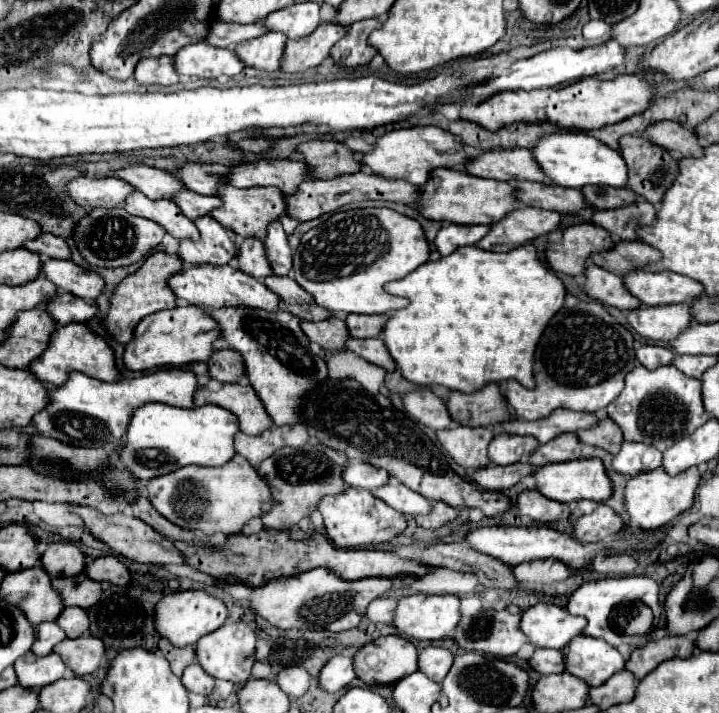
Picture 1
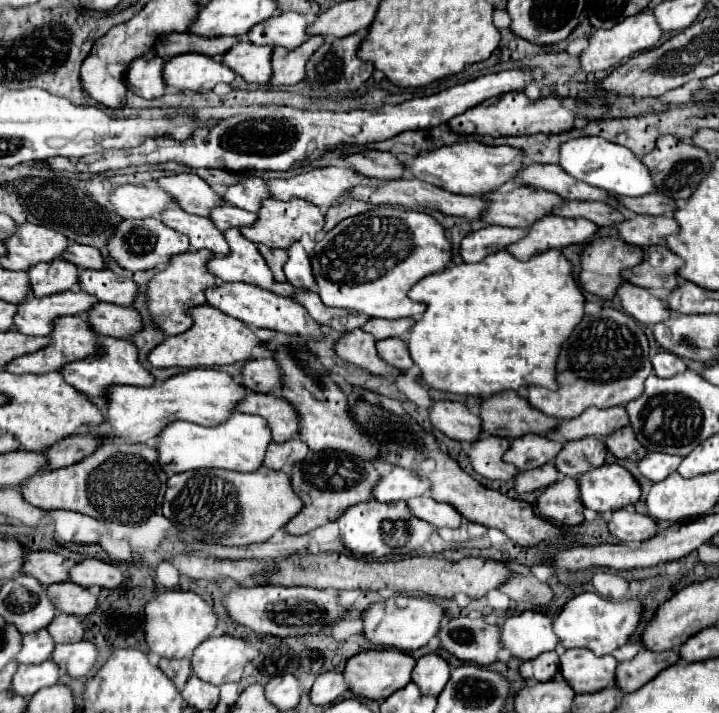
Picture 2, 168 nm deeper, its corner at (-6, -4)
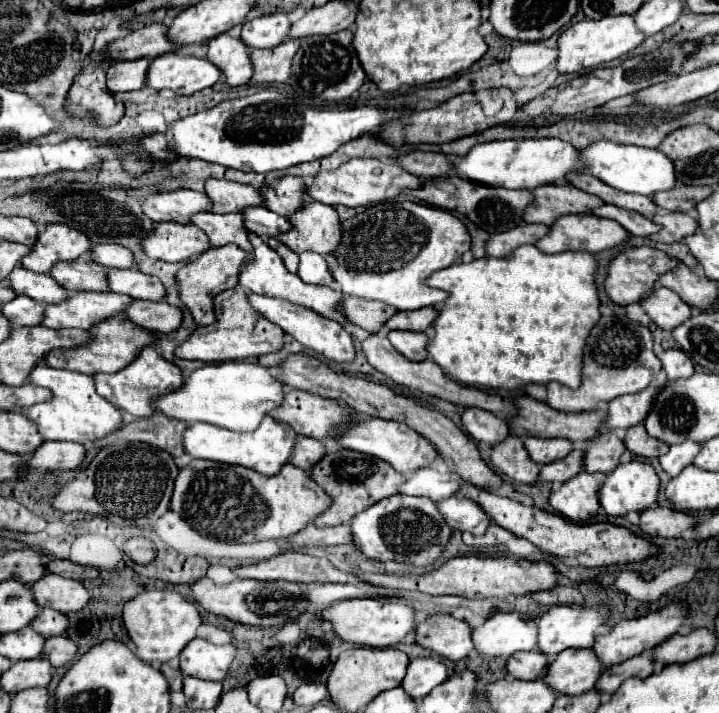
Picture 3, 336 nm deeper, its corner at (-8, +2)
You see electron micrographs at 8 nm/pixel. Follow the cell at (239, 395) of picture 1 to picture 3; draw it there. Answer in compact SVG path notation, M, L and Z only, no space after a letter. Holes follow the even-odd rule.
M292 390L284 394L282 404L268 412L268 416L288 424L296 434L324 440L324 436L332 432L332 424L344 420L344 412L348 410L348 406L340 406L338 402L320 398L318 394Z

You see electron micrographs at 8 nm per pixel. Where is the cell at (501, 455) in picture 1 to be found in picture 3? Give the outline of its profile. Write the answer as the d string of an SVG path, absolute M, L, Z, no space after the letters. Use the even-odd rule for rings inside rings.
M524 438L524 446L536 464L560 460L572 450L572 442L564 438Z

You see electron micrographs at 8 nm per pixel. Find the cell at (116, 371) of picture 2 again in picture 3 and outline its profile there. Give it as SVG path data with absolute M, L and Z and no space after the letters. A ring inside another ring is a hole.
M146 346L136 354L136 358L126 368L118 370L114 374L102 374L102 372L92 374L92 380L96 384L96 392L102 398L106 398L108 402L112 402L118 408L124 408L132 416L144 418L144 416L152 414L152 408L148 408L148 400L152 400L152 396L162 396L162 392L176 390L180 386L182 374L180 374L178 366L160 358L152 346Z

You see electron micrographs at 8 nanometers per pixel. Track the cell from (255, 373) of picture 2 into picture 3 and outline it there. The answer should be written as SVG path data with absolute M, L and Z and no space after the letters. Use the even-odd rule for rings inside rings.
M292 354L278 368L280 368L278 380L286 388L306 390L306 392L318 394L322 398L344 400L346 406L354 408L360 414L376 416L376 418L384 418L384 420L396 420L396 422L402 422L402 424L410 426L412 430L416 430L420 436L424 436L428 442L432 442L436 446L436 452L442 456L442 460L446 462L450 472L460 476L464 482L470 482L470 484L482 486L482 488L498 488L502 484L500 476L496 476L486 466L486 462L482 462L474 440L470 440L452 420L442 416L438 410L420 406L412 398L396 394L394 390L390 390L384 384L376 384L372 380L366 380L366 378L360 378L360 376L350 376L350 374L344 374L344 372L334 372L322 360L318 360L314 356L308 356L308 354Z

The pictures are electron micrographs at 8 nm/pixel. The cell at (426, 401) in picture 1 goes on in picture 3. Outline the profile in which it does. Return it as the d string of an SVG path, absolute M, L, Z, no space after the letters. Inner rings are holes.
M456 404L456 412L462 420L464 432L470 434L476 442L484 442L484 444L492 446L492 444L498 444L500 440L504 440L506 434L510 434L506 420L498 418L496 414L492 414L488 410Z

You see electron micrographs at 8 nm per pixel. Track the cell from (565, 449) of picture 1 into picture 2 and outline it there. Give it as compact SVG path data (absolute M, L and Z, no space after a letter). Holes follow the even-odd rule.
M582 438L582 440L566 442L562 452L556 456L554 464L556 464L558 472L562 472L564 476L578 478L586 470L604 466L606 458L608 458L608 450L606 450L604 440Z

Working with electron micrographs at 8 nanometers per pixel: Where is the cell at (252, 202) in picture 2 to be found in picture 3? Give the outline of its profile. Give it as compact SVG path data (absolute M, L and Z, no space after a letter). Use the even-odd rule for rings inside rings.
M280 176L260 188L262 202L272 212L288 216L304 202L304 182L298 176Z

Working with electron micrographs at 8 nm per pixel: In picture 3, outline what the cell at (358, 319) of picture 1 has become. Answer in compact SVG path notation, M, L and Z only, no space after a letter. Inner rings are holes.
M432 306L412 310L412 312L396 312L386 324L386 330L410 330L410 332L426 332L430 322L436 318L436 310Z

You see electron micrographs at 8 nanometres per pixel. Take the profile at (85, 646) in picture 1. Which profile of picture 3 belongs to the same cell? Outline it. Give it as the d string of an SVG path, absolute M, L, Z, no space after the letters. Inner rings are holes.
M56 636L48 638L44 644L42 656L52 664L52 666L68 666L70 660L74 660L78 654L78 646L74 640L68 636Z

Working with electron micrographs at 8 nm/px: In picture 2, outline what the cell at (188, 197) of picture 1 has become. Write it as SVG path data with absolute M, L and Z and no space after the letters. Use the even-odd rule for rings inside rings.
M216 206L210 214L210 220L220 228L220 230L228 230L228 228L242 228L242 226L252 226L256 222L256 214L254 212L246 212L242 208L236 206Z

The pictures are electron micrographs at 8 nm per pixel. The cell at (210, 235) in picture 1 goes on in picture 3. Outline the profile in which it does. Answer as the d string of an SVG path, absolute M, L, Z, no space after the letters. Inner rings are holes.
M248 232L248 240L254 246L254 252L252 252L252 260L248 260L240 270L240 278L238 278L240 286L244 286L248 292L256 292L256 294L262 294L262 296L272 296L272 298L282 298L282 300L290 300L292 304L308 306L308 308L320 312L326 318L332 318L332 320L336 318L340 324L346 322L344 316L340 316L336 312L336 304L340 304L340 298L344 298L342 292L336 292L328 286L304 284L296 274L290 274L284 268L284 262L280 260L280 256L272 248L268 248L268 244L258 234Z

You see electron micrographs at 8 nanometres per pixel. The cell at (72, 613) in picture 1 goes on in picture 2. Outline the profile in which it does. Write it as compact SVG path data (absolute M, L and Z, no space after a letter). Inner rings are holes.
M56 614L54 622L50 622L50 626L46 626L46 630L50 632L50 636L54 638L56 644L60 642L80 642L82 640L82 620L78 616L72 614Z

